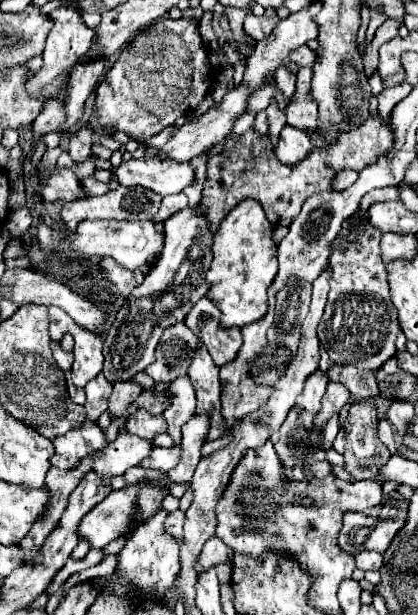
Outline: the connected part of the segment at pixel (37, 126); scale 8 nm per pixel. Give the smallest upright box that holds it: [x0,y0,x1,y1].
[32,88,66,140]

